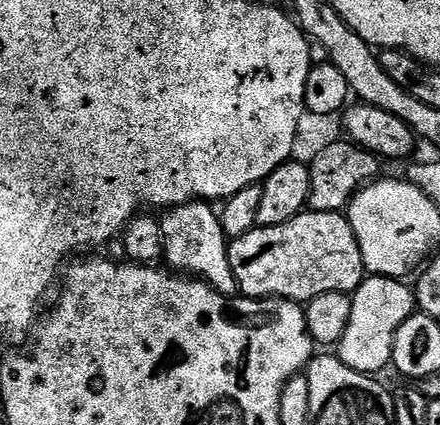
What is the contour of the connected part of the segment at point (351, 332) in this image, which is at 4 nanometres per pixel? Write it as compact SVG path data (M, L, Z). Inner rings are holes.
M373 275L363 279L355 290L351 297L352 316L336 347L336 356L346 367L371 376L380 373L378 371L382 368L389 367L395 332L416 308L415 293L406 284L399 279Z

